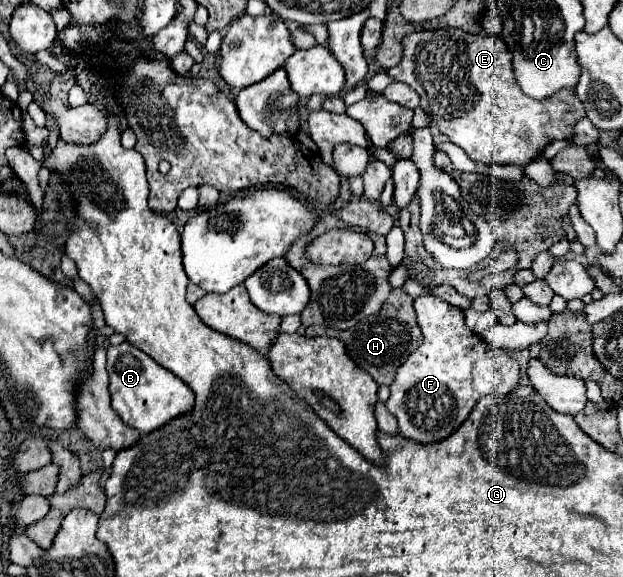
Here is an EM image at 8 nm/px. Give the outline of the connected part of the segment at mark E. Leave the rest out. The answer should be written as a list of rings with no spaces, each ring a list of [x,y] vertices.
[[[457,28],[443,30],[425,30],[413,32],[405,40],[405,54],[399,66],[387,71],[399,82],[409,84],[421,98],[421,110],[433,120],[441,134],[445,134],[453,144],[461,146],[469,158],[483,164],[517,164],[525,166],[535,160],[547,144],[553,140],[565,140],[573,134],[573,126],[585,116],[585,108],[573,90],[561,90],[545,102],[537,102],[523,94],[513,78],[513,56],[505,42],[487,32],[469,34]]]

